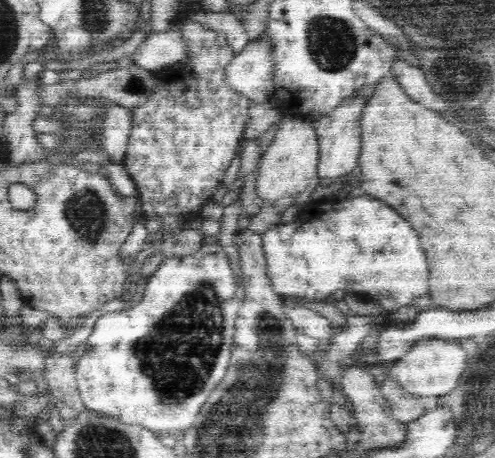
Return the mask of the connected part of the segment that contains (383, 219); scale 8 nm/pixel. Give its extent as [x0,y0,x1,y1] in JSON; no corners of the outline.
[262,196,428,313]

